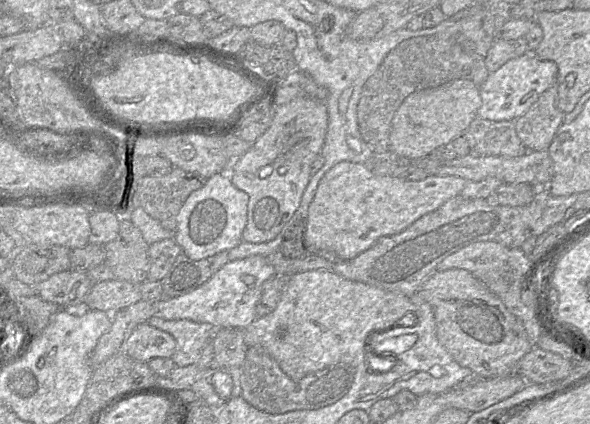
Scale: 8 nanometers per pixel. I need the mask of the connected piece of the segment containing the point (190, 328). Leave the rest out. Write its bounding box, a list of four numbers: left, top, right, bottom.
[147,316,217,367]

